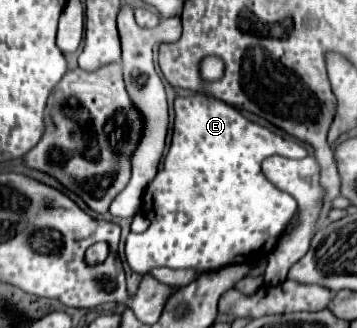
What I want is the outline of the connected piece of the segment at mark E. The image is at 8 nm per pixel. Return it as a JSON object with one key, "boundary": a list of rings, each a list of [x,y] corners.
{"boundary":[[[193,94],[175,98],[175,124],[169,152],[163,162],[163,170],[157,172],[153,182],[143,194],[141,214],[151,220],[151,226],[141,234],[129,234],[125,244],[125,256],[133,272],[147,274],[153,268],[195,268],[195,270],[217,270],[239,256],[253,256],[261,248],[261,256],[267,256],[287,222],[297,210],[297,202],[287,192],[275,188],[261,172],[263,158],[273,154],[289,158],[305,158],[307,152],[297,140],[283,138],[271,130],[247,120],[237,108],[209,96]]]}

